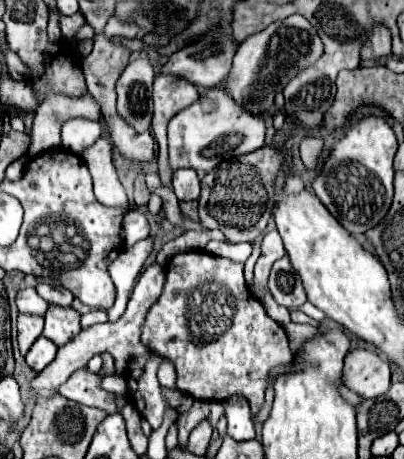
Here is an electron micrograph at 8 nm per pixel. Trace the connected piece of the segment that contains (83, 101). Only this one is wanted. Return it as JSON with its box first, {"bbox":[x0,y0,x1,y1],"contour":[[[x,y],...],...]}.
{"bbox":[28,93,100,157],"contour":[[[58,93],[46,97],[46,101],[36,109],[36,117],[30,131],[30,149],[28,155],[36,157],[36,153],[44,153],[59,146],[62,123],[70,117],[98,119],[100,107],[92,99],[92,95],[70,99]]]}

